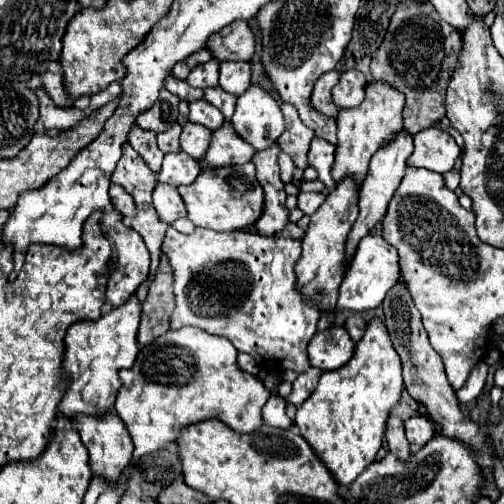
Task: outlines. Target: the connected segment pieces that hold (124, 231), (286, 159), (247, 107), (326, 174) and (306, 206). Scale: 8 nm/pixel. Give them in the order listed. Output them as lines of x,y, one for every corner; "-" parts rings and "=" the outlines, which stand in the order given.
116,210
104,212
104,218
102,218
100,226
102,226
102,232
104,232
104,236
106,236
106,240
110,242
112,252
114,252
114,264
110,266
110,268
112,268
112,274
110,274
110,280
108,280
106,302
108,302
110,306
120,306
120,304
124,304
124,302
138,290
138,286
148,278
150,254
148,254
146,246
142,246
142,238
138,238
138,234
134,234
134,230
126,228
126,226
122,224
122,216
120,216
=
280,152
280,156
278,156
278,166
280,166
282,182
284,182
284,184
292,182
292,174
294,174
294,162
292,162
292,158
290,158
288,154
=
250,86
238,98
230,124
234,132
256,152
270,148
284,130
284,118
278,102
258,86
=
314,138
308,152
308,162
318,170
318,178
326,184
328,190
334,190
334,180
330,176
330,168
334,164
334,144
322,142
322,138
=
300,192
298,194
298,208
304,212
304,214
314,214
318,210
318,206
324,202
324,194
320,192

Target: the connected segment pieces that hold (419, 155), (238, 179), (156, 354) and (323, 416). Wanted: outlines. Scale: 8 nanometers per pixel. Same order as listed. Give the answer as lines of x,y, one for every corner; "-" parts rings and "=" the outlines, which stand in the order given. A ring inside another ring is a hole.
426,128
414,136
414,152
408,158
408,166
444,174
454,168
458,156
460,148
448,132
440,128
=
246,162
244,166
228,166
222,170
206,170
206,174
200,174
190,186
182,186
178,194
186,204
188,220
194,226
216,232
234,232
252,226
264,208
264,190
256,180
252,162
=
190,326
180,328
180,330
168,330
166,334
158,336
152,344
140,348
134,368
122,370
120,374
124,386
118,392
118,398
114,404
116,414
126,424
130,438
134,442
134,460
174,442
182,426
196,424
208,418
222,420
224,424
232,426
236,432
242,432
242,434
254,432
264,424
262,406
272,394
262,384
262,380
258,380
256,376
254,380
250,380
250,374
240,370
236,356
238,356
238,350
226,338
206,334
204,330
196,330
=
372,318
364,338
356,344
356,352
350,362
340,370
324,372
316,390
296,410
294,422
300,428
300,436
306,438
340,488
352,484
354,478
374,462
376,452
382,446
386,418
400,400
402,390
400,358
392,348
384,322
380,318

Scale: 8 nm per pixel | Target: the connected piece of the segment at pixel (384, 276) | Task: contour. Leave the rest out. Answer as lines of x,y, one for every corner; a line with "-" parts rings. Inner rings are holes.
368,234
358,244
358,250
354,254
354,260
350,262
350,268
342,280
340,286
340,298
336,310
374,310
382,304
388,290
400,280
400,264
398,264
398,252
394,246
390,246
380,234

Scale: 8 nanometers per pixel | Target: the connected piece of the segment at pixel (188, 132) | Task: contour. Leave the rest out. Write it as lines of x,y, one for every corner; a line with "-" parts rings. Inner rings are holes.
188,122
180,134
180,148
198,160
198,158
202,158
202,154
206,154
208,144
210,144
210,136
212,136
210,130
206,130
204,126

